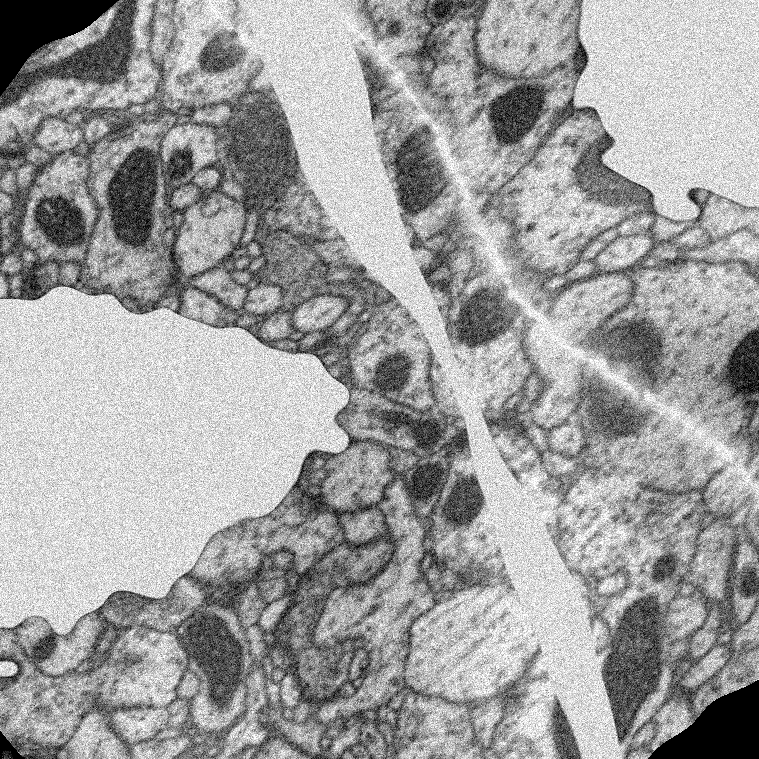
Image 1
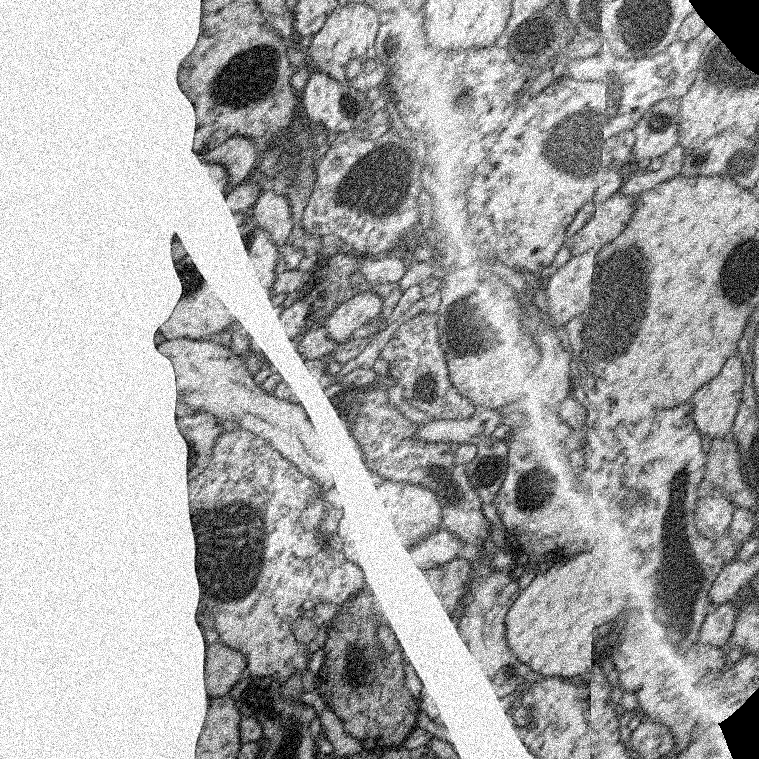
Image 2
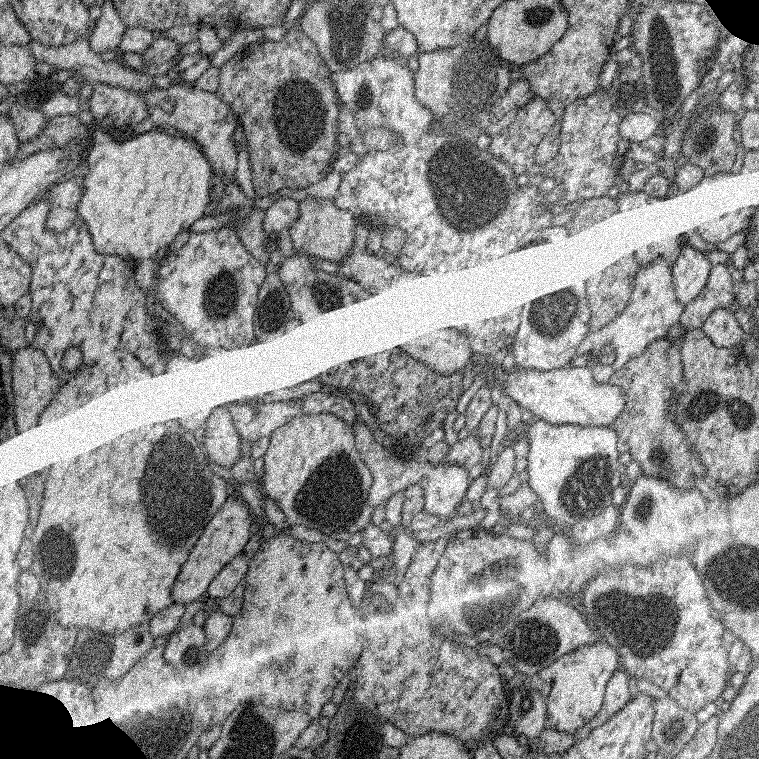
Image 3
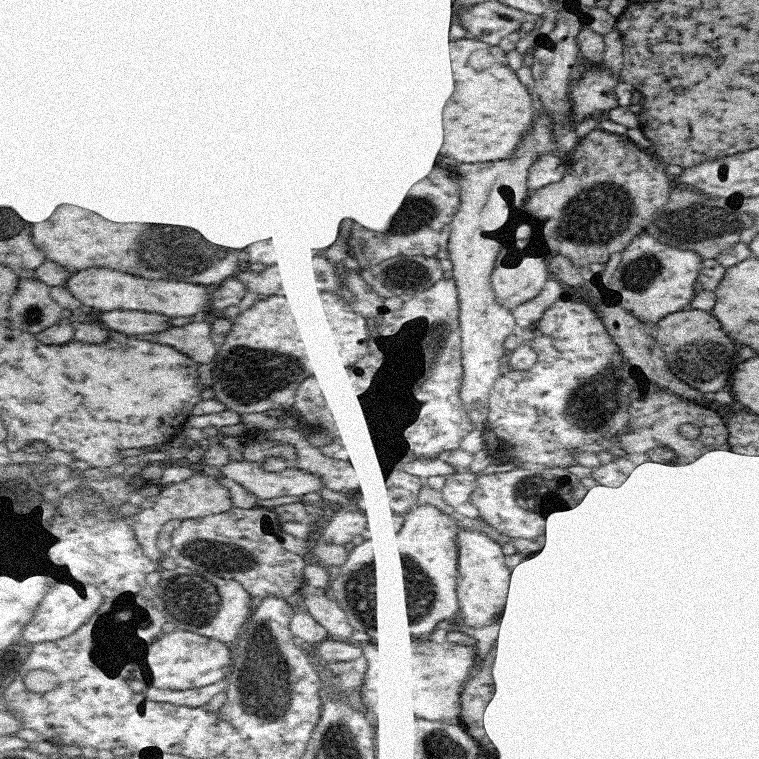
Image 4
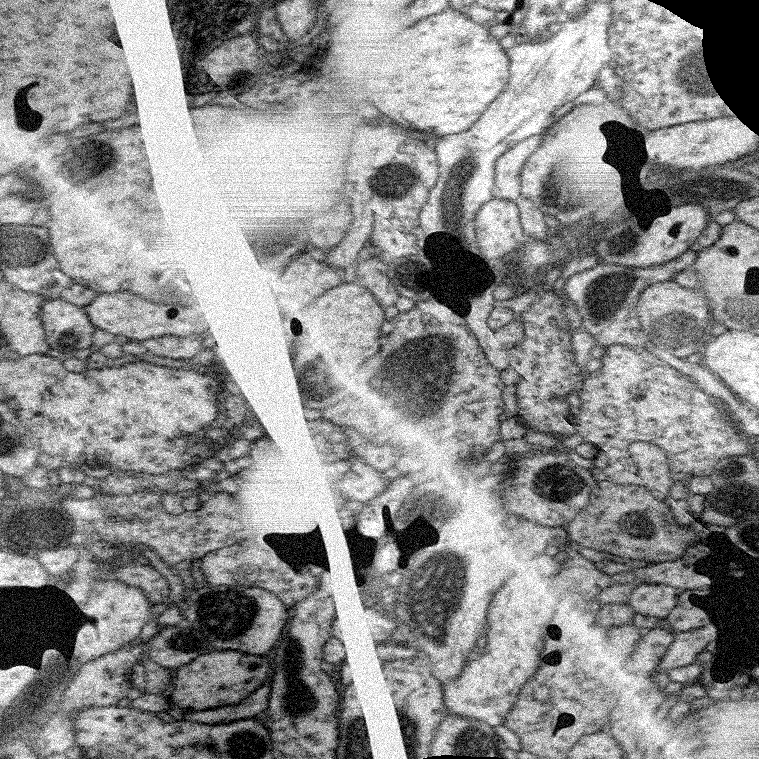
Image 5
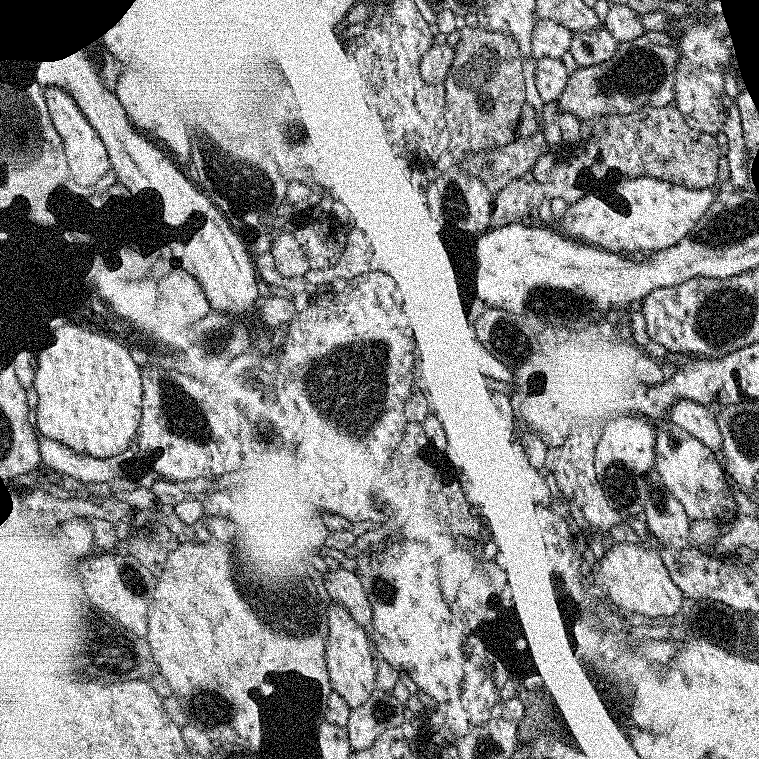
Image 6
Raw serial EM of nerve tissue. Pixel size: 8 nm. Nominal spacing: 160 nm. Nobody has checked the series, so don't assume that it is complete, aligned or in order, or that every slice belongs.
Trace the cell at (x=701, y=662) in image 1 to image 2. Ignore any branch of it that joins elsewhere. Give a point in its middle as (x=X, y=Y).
(x=734, y=576)

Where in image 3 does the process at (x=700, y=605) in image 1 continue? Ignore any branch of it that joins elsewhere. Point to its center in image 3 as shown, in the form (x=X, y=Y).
(x=12, y=275)

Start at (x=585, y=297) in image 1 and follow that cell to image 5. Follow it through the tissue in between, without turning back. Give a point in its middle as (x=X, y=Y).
(x=124, y=314)

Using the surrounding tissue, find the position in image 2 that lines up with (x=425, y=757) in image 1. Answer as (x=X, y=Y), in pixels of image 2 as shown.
(x=553, y=732)

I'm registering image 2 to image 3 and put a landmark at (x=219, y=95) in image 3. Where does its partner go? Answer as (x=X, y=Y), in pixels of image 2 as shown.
(x=424, y=722)

